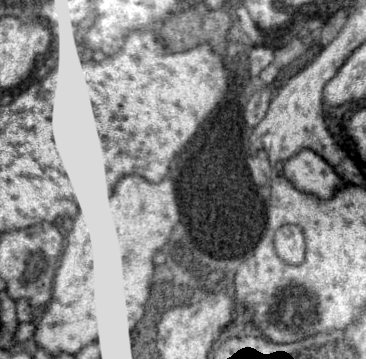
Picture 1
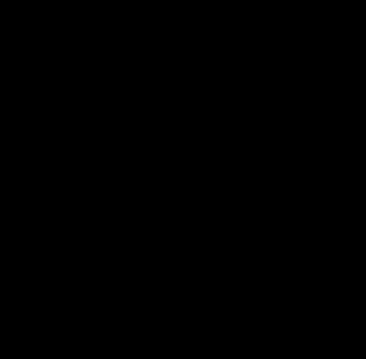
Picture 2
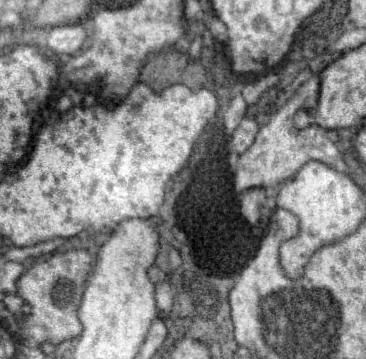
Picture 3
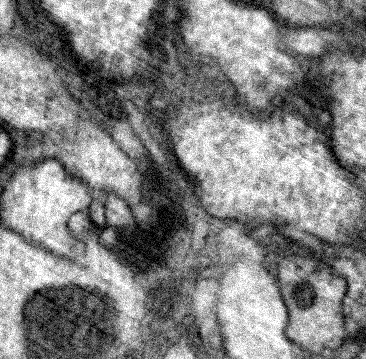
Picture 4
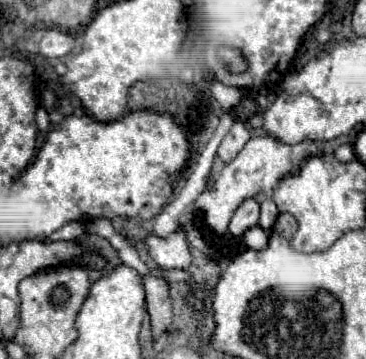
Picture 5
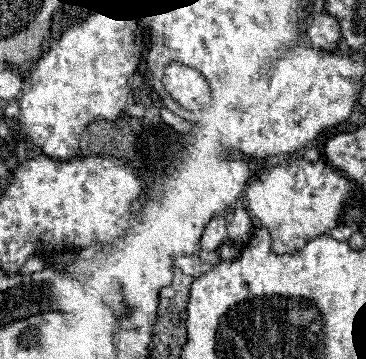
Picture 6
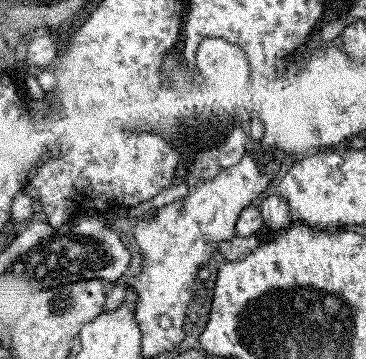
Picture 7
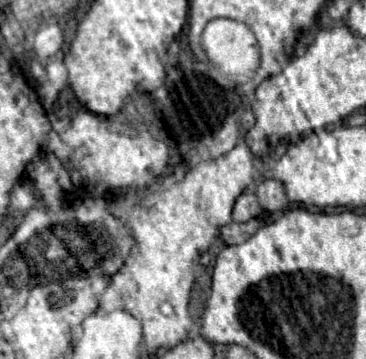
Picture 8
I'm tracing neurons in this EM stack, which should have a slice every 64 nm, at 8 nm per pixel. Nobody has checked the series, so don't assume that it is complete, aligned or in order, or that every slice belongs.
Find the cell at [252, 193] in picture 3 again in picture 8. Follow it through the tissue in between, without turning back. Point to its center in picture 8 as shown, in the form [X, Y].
[246, 207]

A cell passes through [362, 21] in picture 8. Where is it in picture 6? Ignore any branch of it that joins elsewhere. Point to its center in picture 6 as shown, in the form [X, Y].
[326, 34]

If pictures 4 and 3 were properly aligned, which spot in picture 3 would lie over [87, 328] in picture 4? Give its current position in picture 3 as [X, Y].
[278, 328]

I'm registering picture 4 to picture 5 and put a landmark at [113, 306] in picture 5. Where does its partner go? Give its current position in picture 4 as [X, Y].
[252, 306]

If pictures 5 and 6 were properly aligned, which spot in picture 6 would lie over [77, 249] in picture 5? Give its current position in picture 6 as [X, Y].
[45, 285]

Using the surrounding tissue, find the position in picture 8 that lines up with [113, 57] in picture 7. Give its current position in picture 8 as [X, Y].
[122, 42]

